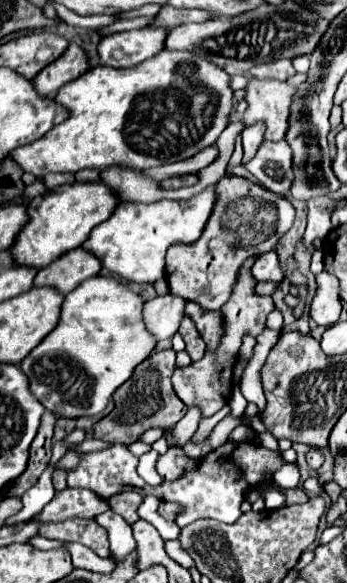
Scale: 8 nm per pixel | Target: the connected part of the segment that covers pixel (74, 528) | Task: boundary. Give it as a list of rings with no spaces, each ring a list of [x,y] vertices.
[[[65,519],[55,523],[41,523],[39,535],[57,541],[77,541],[95,551],[99,557],[109,557],[107,531],[95,519]]]

